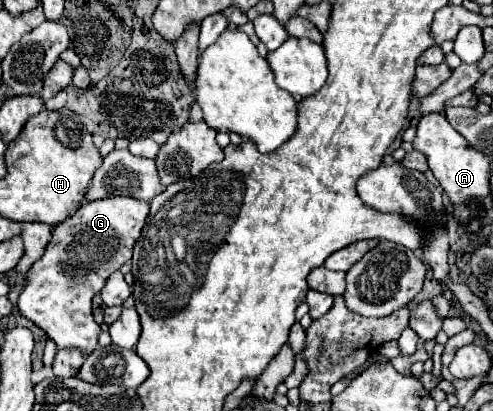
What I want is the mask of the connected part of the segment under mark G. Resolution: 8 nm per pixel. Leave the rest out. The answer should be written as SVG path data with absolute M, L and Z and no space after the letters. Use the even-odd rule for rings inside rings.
M111 196L85 202L73 218L53 228L45 254L35 260L25 274L27 284L19 294L19 312L39 326L57 348L79 348L89 354L97 346L99 324L91 314L91 300L103 290L107 278L117 272L133 256L133 246L141 236L149 214L149 202Z

